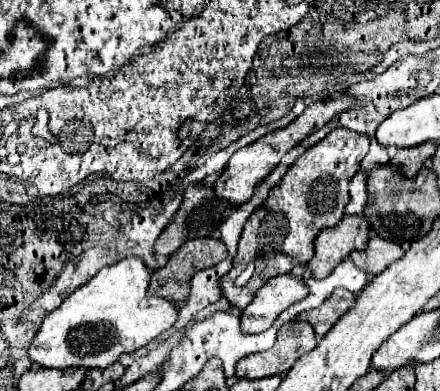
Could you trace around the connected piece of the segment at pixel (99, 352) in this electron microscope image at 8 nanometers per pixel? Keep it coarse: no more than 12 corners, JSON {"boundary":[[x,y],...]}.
{"boundary":[[136,256],[44,316],[42,368],[106,368],[176,322]]}

